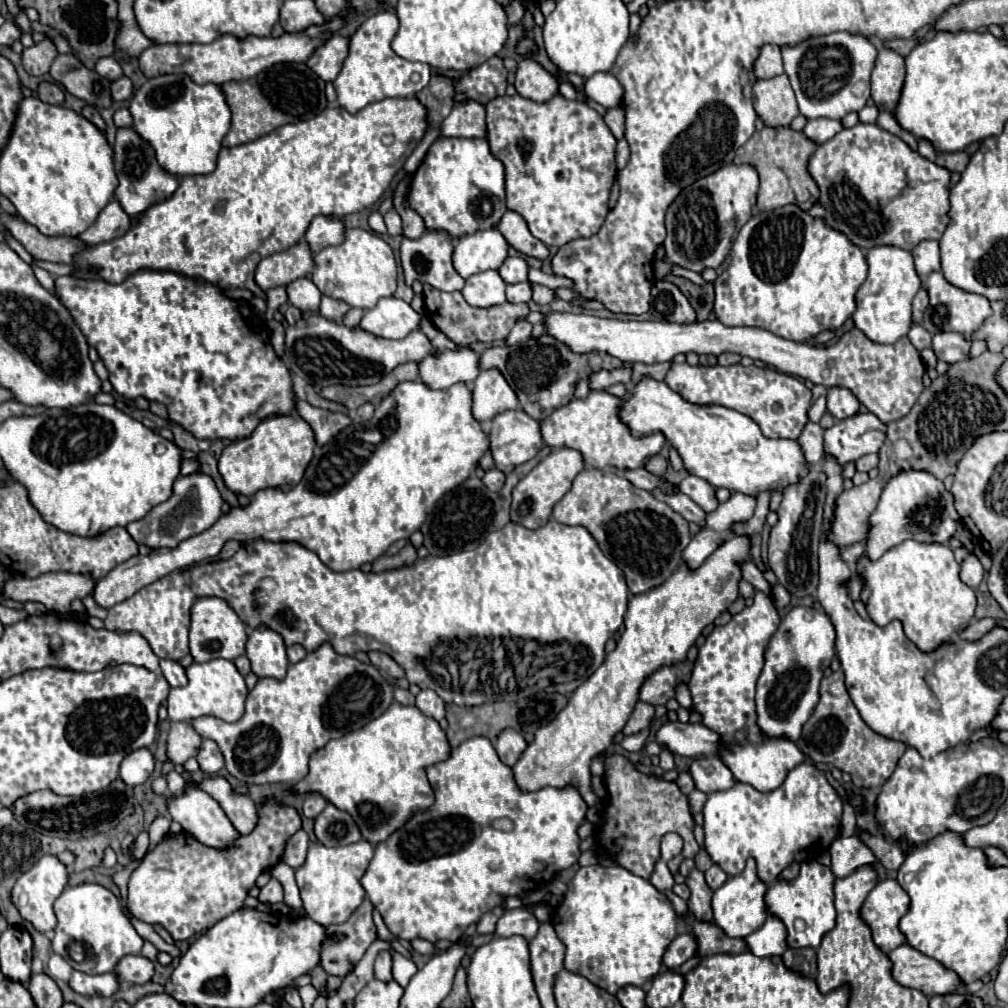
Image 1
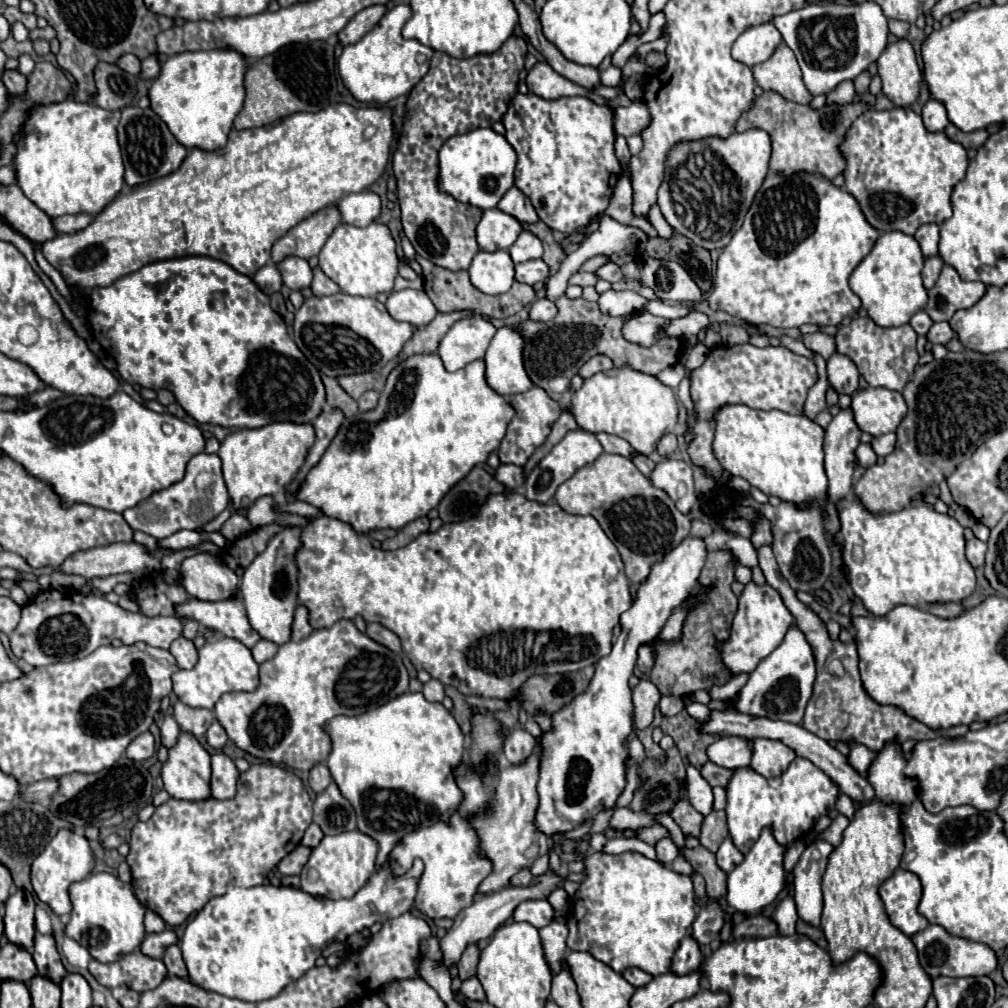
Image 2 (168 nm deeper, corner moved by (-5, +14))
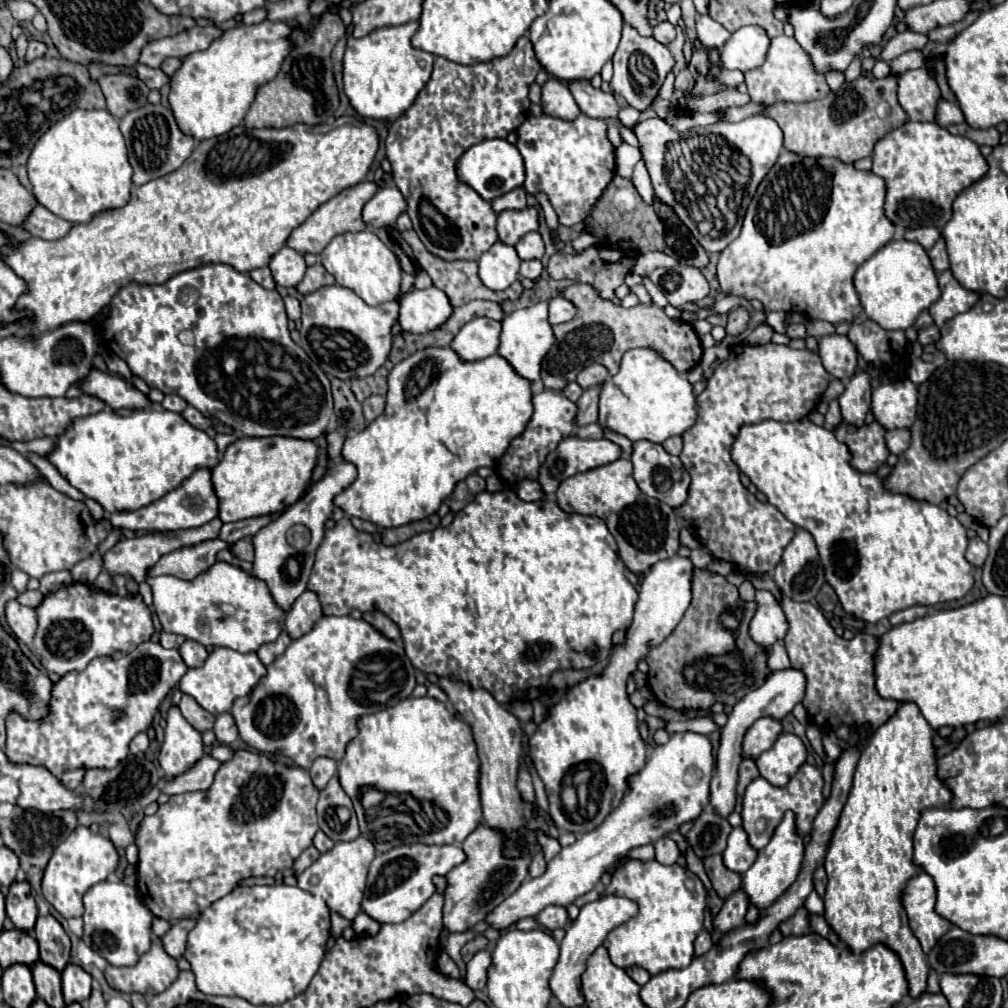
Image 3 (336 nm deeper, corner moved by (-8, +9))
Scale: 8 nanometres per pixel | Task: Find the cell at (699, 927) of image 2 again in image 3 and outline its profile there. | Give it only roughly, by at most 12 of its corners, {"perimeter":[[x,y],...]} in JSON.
{"perimeter":[[737,889],[719,915],[715,927],[721,933],[745,923],[747,893]]}

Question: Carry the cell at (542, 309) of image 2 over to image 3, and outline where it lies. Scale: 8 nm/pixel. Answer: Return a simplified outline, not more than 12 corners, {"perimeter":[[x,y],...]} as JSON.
{"perimeter":[[565,297],[549,303],[549,323],[559,325],[575,317],[575,305]]}

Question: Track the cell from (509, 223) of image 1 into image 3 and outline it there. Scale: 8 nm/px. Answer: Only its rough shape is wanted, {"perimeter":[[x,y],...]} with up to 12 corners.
{"perimeter":[[517,189],[505,193],[491,201],[497,213],[507,209],[523,209],[525,189]]}

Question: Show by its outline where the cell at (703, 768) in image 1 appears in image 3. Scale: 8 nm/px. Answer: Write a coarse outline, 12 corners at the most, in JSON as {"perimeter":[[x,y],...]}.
{"perimeter":[[773,717],[757,719],[745,733],[743,755],[755,759],[783,731]]}

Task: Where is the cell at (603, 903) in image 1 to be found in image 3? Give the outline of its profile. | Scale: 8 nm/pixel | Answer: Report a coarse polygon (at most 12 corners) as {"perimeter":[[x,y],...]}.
{"perimeter":[[631,859],[603,893],[639,913],[605,947],[623,969],[683,969],[707,893],[681,865]]}

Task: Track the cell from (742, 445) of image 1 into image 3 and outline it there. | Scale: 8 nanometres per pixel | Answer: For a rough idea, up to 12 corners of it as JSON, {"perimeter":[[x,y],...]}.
{"perimeter":[[807,417],[731,455],[877,623],[973,587],[965,527]]}

